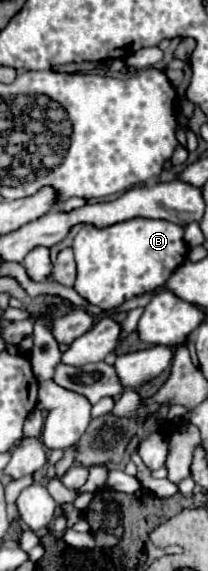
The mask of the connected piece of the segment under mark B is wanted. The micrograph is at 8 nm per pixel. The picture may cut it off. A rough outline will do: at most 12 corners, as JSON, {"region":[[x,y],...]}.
{"region":[[84,225],[74,289],[100,309],[164,285],[184,227]]}

